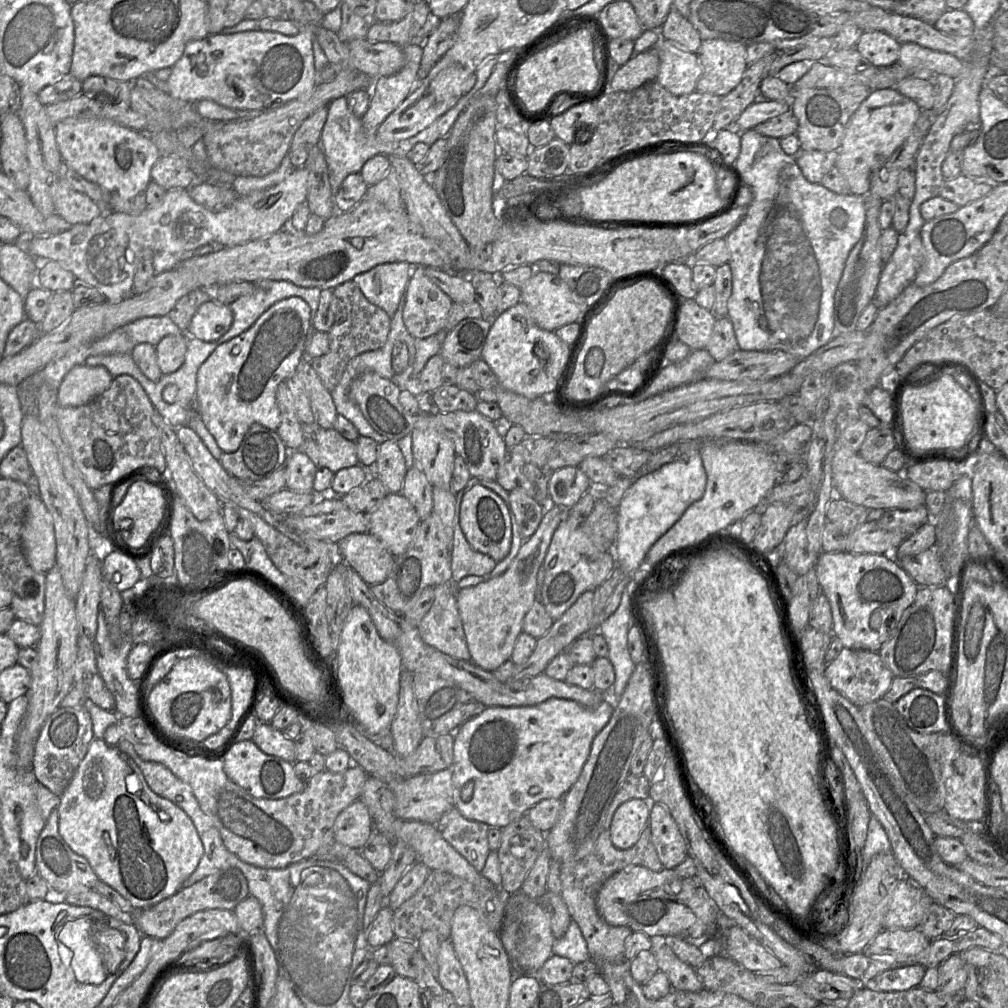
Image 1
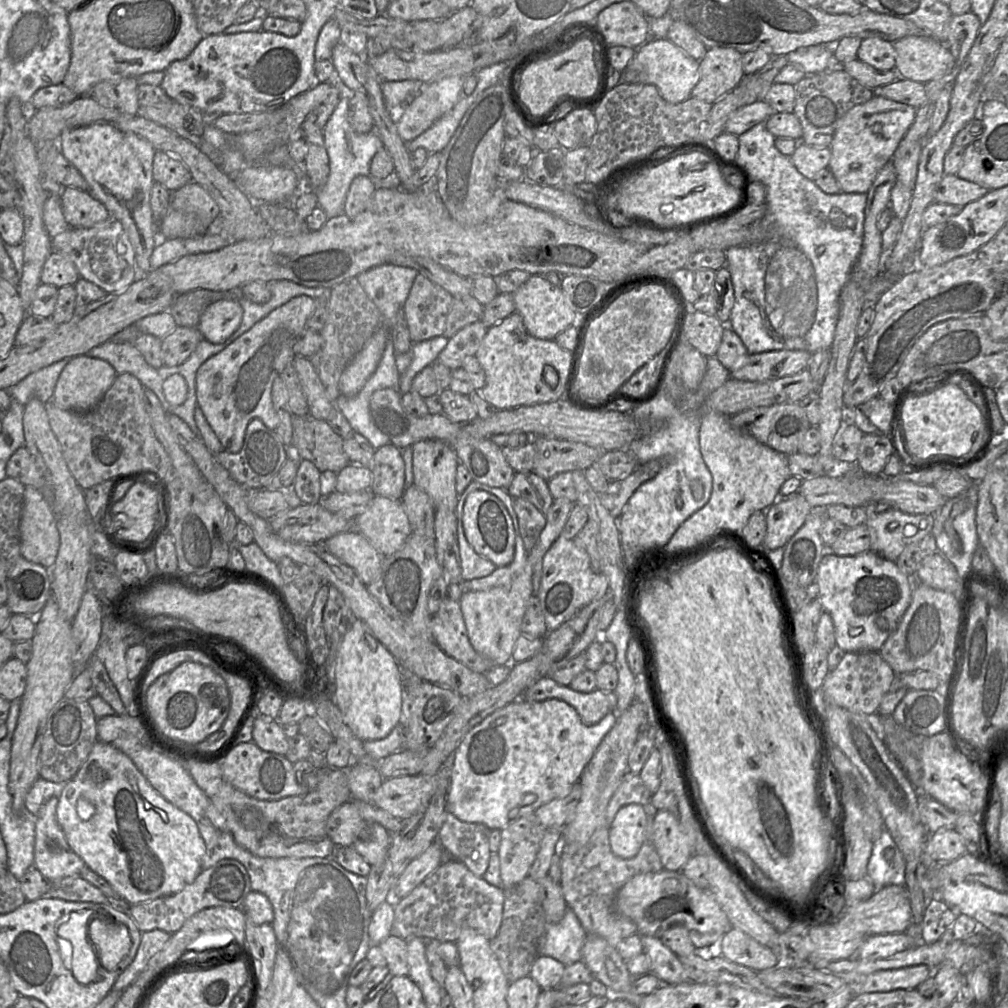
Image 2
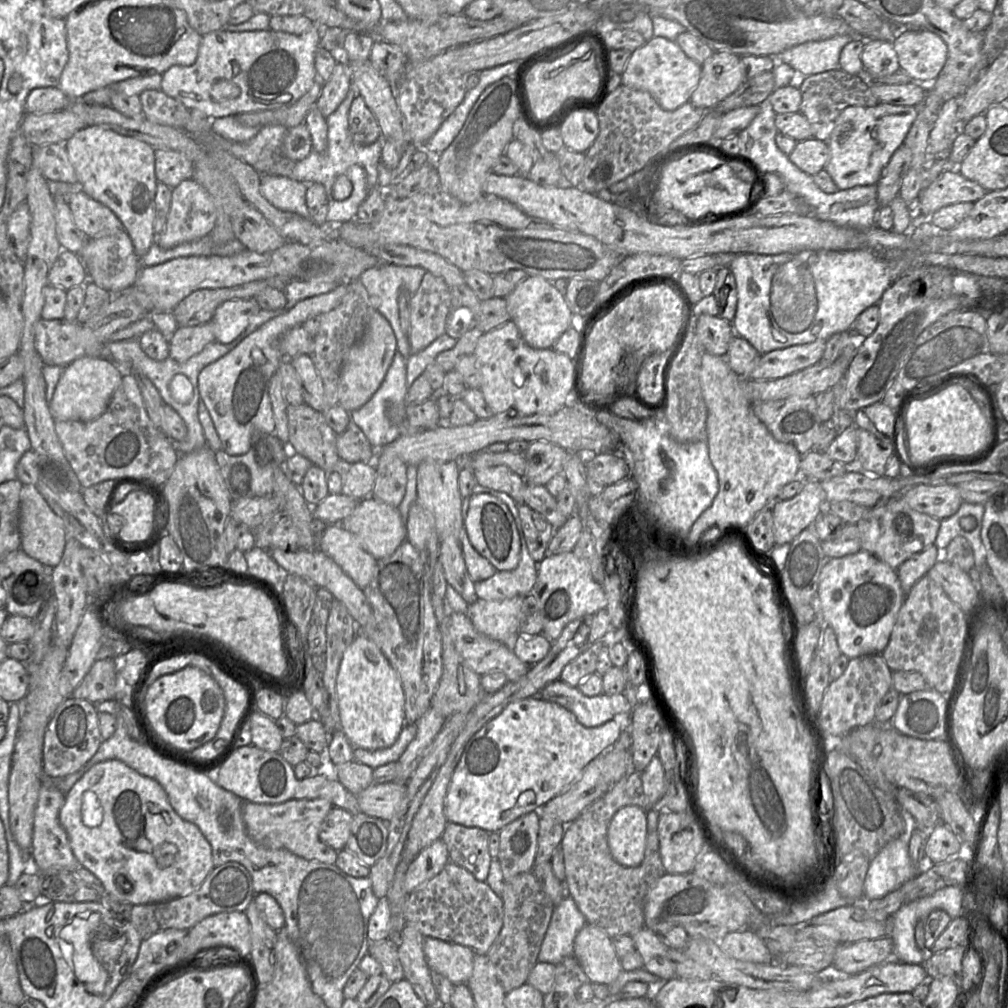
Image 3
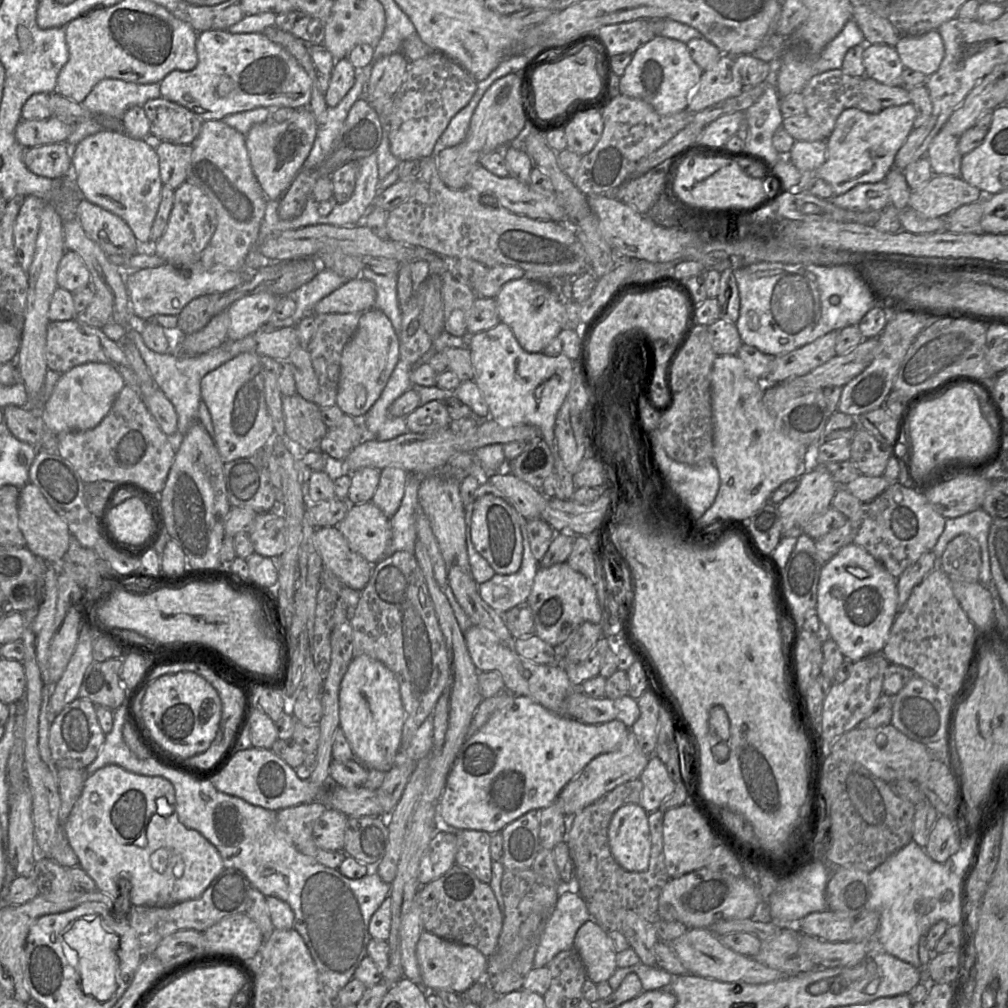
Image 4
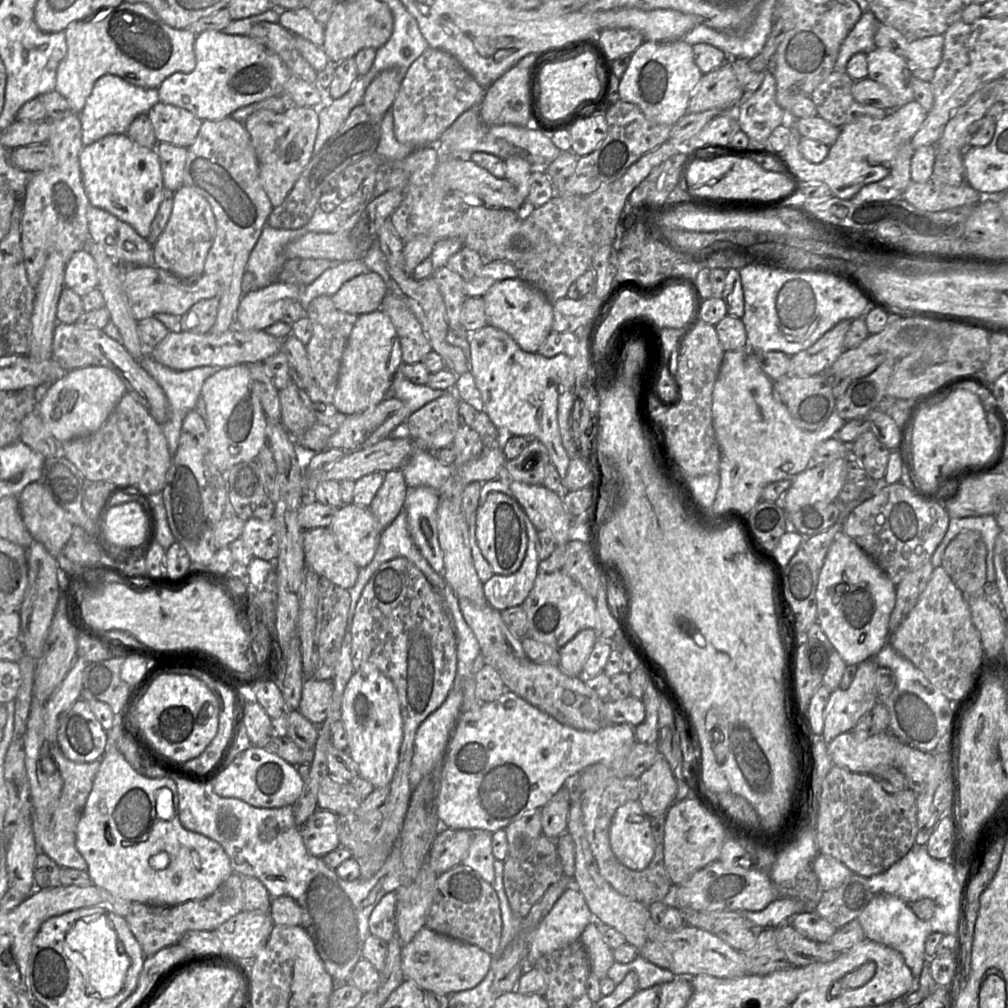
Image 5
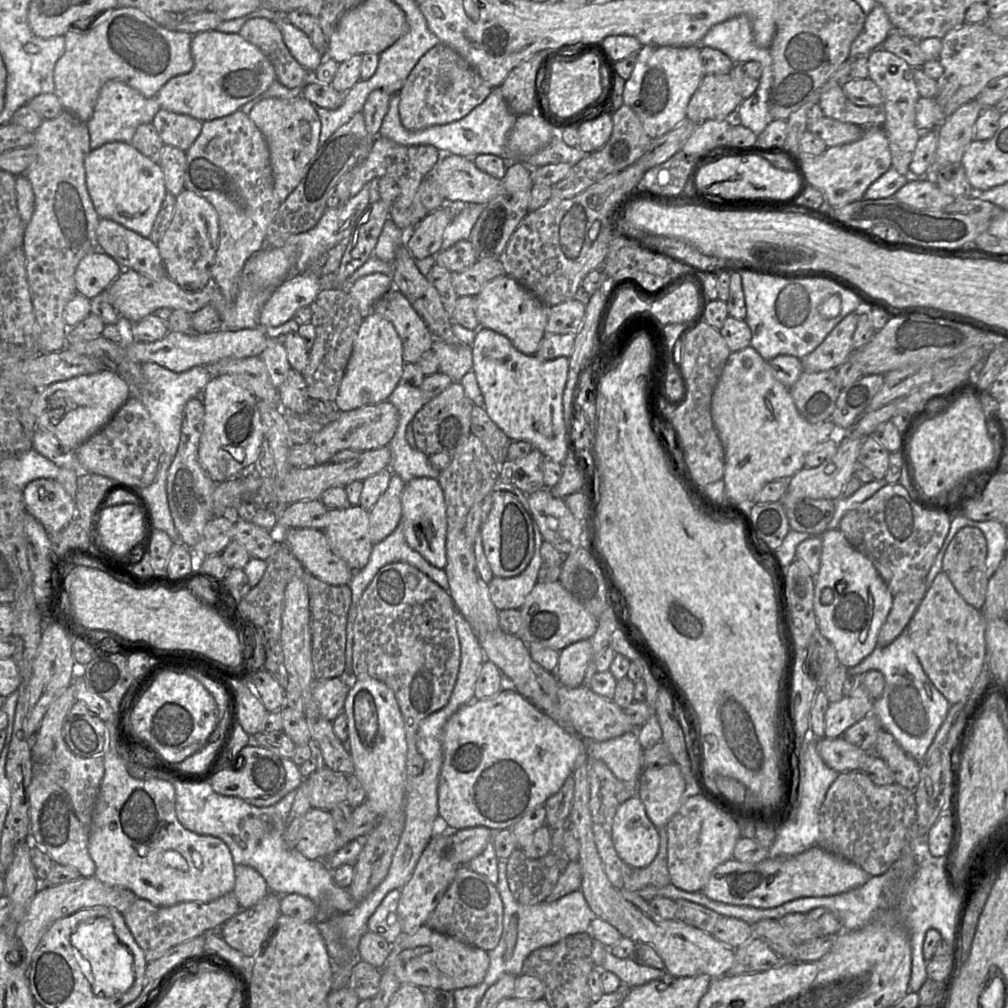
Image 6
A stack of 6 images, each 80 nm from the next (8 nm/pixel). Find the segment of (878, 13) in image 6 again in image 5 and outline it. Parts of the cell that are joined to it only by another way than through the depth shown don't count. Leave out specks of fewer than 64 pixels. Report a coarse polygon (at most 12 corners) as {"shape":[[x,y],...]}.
{"shape":[[864,12],[841,44],[834,70],[846,72],[857,52],[876,48],[880,22]]}

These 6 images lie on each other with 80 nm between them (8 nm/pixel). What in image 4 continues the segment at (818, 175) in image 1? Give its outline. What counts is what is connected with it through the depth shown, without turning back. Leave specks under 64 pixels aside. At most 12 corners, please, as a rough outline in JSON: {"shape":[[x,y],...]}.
{"shape":[[826,140],[796,141],[788,160],[814,172],[826,159]]}

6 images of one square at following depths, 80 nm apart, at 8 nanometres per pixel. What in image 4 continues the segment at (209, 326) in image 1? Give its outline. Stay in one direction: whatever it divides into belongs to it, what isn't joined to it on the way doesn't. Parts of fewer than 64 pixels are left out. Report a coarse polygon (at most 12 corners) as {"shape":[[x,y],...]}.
{"shape":[[261,292],[227,308],[227,341],[268,322],[279,296]]}

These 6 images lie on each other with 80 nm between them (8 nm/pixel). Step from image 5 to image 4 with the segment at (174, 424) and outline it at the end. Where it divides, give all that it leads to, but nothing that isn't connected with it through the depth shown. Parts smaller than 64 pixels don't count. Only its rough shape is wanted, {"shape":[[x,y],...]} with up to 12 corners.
{"shape":[[127,329],[157,387],[178,416],[168,436],[177,452],[197,421],[214,440],[201,380],[234,358],[229,345],[200,355],[159,354]]}

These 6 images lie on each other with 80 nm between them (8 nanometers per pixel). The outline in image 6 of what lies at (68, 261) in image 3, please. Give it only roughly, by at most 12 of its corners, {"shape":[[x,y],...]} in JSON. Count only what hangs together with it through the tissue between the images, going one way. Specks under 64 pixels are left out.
{"shape":[[105,252],[83,257],[77,293],[104,293],[123,268]]}

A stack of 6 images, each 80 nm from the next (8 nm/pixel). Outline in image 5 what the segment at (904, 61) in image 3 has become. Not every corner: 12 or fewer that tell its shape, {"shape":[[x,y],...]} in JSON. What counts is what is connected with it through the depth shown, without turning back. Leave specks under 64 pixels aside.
{"shape":[[944,36],[909,41],[904,58],[933,68],[942,60]]}

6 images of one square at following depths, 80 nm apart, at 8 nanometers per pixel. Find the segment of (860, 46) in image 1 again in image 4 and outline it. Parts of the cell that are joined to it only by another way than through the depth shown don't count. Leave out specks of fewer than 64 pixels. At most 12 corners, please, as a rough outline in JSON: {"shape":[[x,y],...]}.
{"shape":[[864,45],[866,76],[901,86],[904,65],[892,46]]}

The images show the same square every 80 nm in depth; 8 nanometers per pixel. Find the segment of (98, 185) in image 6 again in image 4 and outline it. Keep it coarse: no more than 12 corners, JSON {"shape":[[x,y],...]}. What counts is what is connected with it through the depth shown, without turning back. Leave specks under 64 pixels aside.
{"shape":[[102,129],[70,148],[81,197],[141,246],[163,186],[155,143]]}

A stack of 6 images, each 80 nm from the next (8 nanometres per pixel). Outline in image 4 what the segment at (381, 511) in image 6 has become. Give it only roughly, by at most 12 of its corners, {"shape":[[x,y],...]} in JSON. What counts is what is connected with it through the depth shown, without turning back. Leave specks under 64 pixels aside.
{"shape":[[380,470],[371,502],[386,517],[398,511],[409,473]]}

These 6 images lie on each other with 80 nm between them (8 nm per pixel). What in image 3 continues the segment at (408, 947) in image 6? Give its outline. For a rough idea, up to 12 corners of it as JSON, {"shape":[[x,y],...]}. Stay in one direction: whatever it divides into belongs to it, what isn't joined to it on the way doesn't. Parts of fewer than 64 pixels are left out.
{"shape":[[424,937],[431,971],[467,983],[476,953]]}

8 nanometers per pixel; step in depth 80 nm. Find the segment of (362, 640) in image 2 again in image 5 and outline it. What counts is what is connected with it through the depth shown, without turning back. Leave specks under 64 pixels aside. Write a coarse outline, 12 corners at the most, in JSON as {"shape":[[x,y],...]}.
{"shape":[[362,663],[343,693],[349,755],[389,786],[403,722],[397,689]]}

